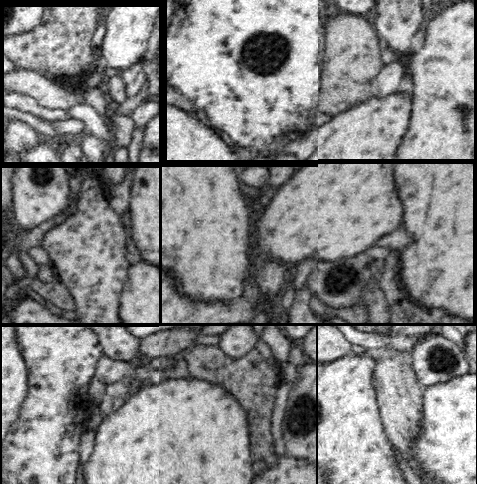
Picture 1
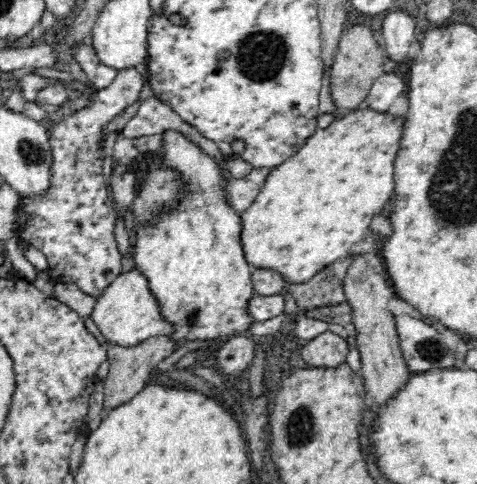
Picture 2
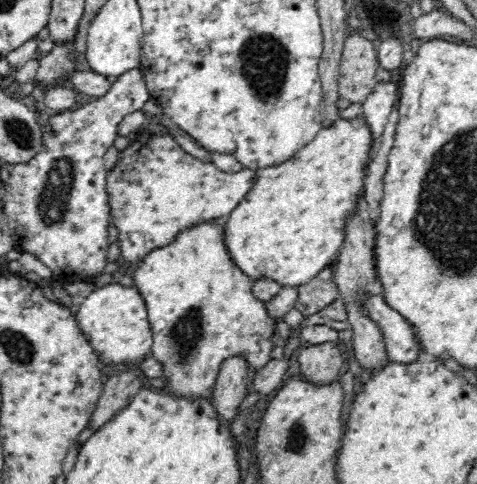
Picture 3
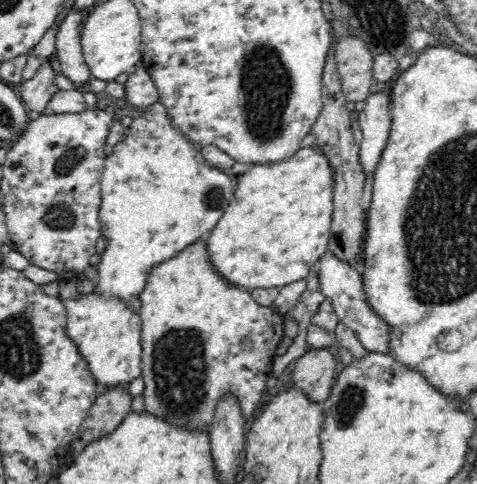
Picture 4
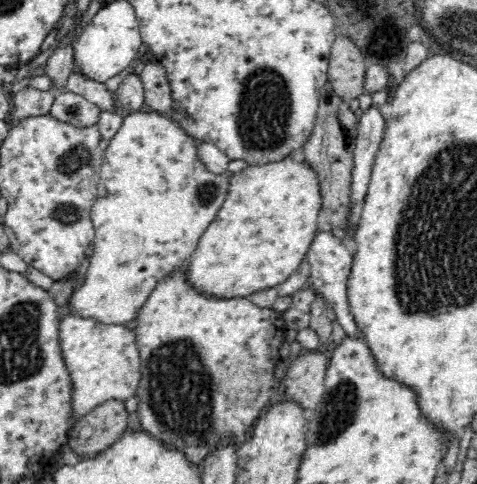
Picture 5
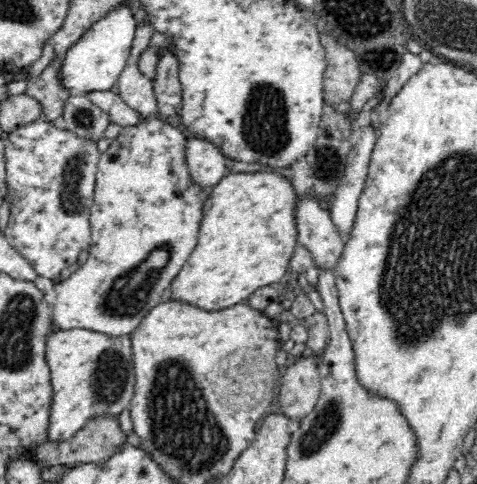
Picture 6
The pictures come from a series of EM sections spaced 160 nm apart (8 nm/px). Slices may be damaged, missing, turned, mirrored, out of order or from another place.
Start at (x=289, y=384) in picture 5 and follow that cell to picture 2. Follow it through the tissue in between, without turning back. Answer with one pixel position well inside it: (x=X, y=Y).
(x=327, y=349)

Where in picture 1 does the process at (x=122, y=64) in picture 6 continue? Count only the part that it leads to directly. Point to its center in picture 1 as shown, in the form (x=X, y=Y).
(x=130, y=20)

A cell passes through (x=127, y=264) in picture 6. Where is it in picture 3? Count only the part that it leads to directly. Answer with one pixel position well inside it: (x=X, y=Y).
(x=156, y=190)

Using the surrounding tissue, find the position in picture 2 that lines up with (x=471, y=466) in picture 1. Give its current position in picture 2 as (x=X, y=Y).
(x=473, y=463)

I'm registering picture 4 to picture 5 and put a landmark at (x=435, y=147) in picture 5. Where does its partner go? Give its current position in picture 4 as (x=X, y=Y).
(x=435, y=147)

